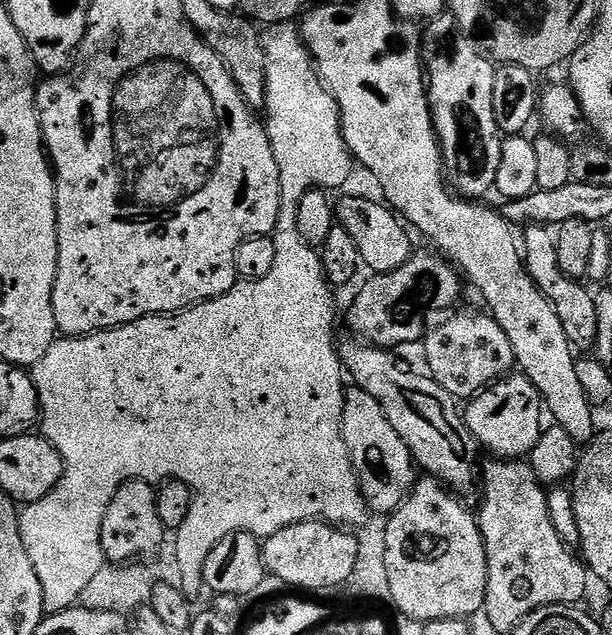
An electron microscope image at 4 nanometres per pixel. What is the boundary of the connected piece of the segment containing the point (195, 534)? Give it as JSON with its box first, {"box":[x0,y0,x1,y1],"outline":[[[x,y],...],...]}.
{"box":[19,21,370,614],"outline":[[[290,21],[266,26],[263,31],[262,47],[266,55],[266,101],[263,108],[263,122],[265,132],[269,134],[271,141],[271,153],[275,153],[275,165],[279,165],[279,217],[275,221],[275,230],[271,236],[275,241],[275,265],[271,273],[267,273],[267,277],[259,277],[259,281],[242,279],[227,293],[196,303],[194,307],[188,307],[186,311],[179,311],[175,315],[144,315],[139,321],[131,321],[122,327],[113,327],[110,331],[96,331],[93,335],[80,337],[58,338],[51,345],[51,349],[47,349],[43,358],[31,368],[39,404],[40,434],[48,439],[51,445],[55,445],[59,457],[63,457],[63,473],[55,489],[51,489],[47,497],[28,504],[21,511],[19,521],[23,549],[27,549],[27,557],[31,557],[31,565],[35,565],[35,573],[39,573],[46,614],[65,611],[74,606],[86,585],[105,567],[102,527],[103,520],[107,517],[107,505],[111,505],[117,490],[130,479],[141,479],[144,483],[154,485],[177,479],[193,490],[191,513],[175,533],[175,550],[173,550],[173,556],[183,576],[182,590],[189,599],[195,598],[197,593],[196,587],[192,585],[193,573],[200,574],[204,570],[204,556],[211,549],[215,549],[215,545],[219,545],[223,537],[231,533],[240,531],[251,533],[264,541],[279,533],[279,529],[316,519],[342,529],[357,529],[353,527],[359,526],[365,518],[370,518],[370,509],[365,503],[361,483],[357,479],[341,432],[347,383],[343,378],[341,358],[337,355],[339,343],[336,338],[333,340],[333,322],[337,319],[337,311],[333,308],[335,291],[325,280],[325,270],[321,264],[318,248],[307,245],[307,240],[299,234],[299,201],[303,193],[320,188],[324,179],[351,178],[355,160],[349,154],[349,146],[345,144],[341,132],[341,111],[337,107],[335,97],[325,86],[324,79],[318,74],[314,61],[309,55],[309,48],[301,38],[298,24]]]}

